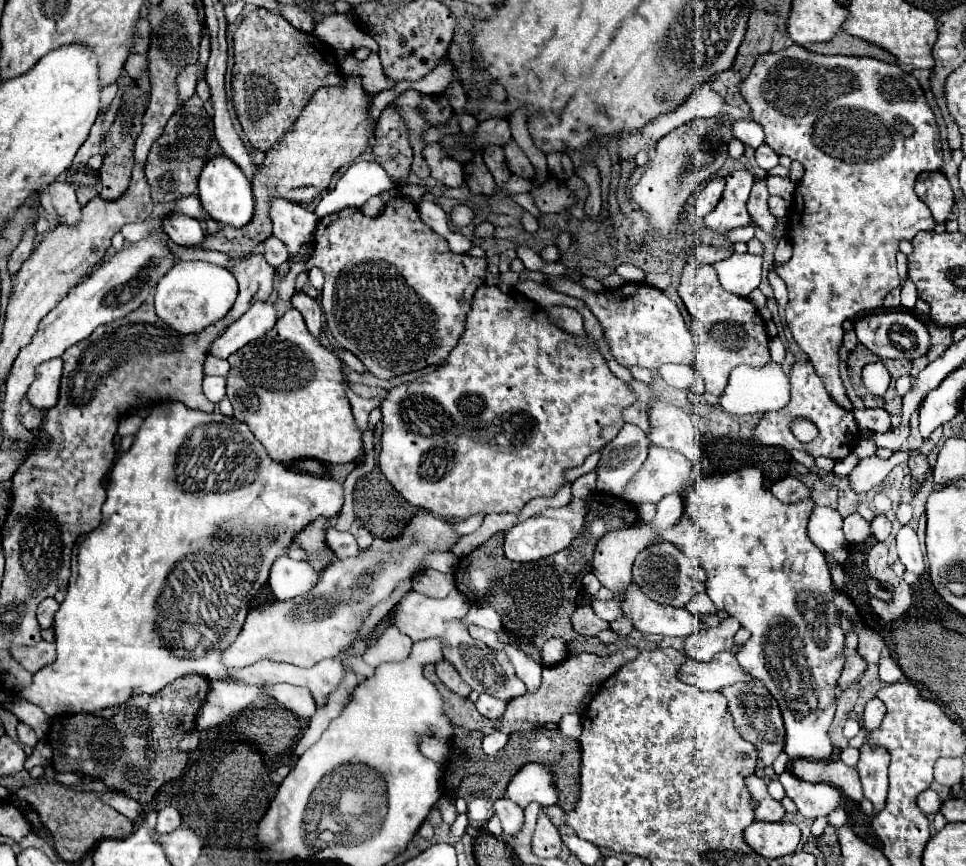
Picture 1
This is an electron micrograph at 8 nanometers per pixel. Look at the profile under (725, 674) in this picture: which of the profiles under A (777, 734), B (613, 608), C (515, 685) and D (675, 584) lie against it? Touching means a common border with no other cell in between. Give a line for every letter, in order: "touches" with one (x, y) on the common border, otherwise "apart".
A: touches (737, 683)
B: apart
C: apart
D: apart

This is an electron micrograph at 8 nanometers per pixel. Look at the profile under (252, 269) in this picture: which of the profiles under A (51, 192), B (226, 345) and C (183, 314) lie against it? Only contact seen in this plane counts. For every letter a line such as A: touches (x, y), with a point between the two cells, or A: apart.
A: apart
B: touches (257, 301)
C: touches (236, 283)

